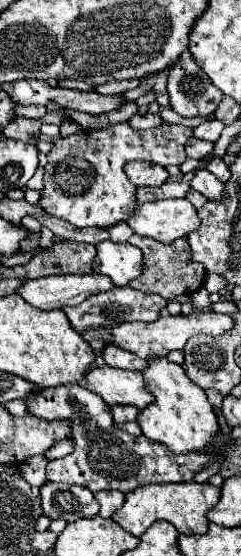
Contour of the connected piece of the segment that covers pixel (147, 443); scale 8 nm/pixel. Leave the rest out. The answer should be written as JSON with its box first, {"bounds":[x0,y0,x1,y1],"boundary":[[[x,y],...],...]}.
{"bounds":[26,384,216,494],"boundary":[[[64,384],[58,388],[38,388],[32,390],[32,394],[26,396],[28,412],[32,412],[38,418],[44,420],[72,420],[72,442],[76,444],[76,450],[60,460],[52,460],[48,464],[48,480],[52,482],[64,482],[64,484],[82,484],[92,492],[100,490],[120,490],[124,494],[146,486],[146,484],[168,484],[168,482],[190,482],[194,474],[206,466],[216,452],[188,452],[188,454],[174,454],[172,450],[164,448],[162,444],[148,440],[146,436],[130,436],[122,430],[118,430],[112,422],[110,406],[104,406],[104,400],[90,390],[86,390],[82,384]]]}

